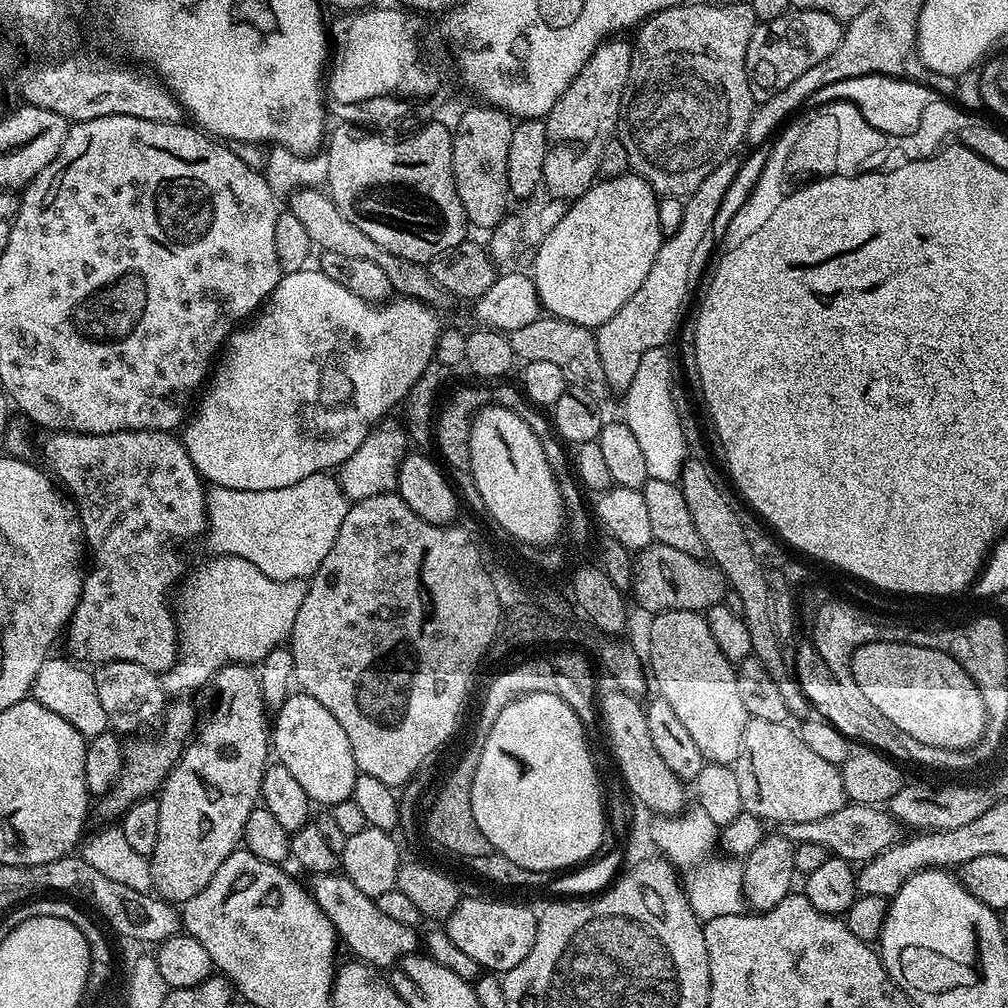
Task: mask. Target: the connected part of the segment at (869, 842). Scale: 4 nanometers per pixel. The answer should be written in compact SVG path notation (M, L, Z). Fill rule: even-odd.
M848 802L842 810L834 810L834 814L826 814L826 818L814 818L814 822L781 824L778 832L791 844L814 842L814 846L822 846L833 856L841 856L849 862L867 862L888 849L888 824L890 816L887 811L870 804Z

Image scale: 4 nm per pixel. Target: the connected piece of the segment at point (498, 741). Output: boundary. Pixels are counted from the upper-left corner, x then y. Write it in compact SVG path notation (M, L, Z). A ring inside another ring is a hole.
M550 692L518 697L514 702L510 702L510 706L506 706L506 710L502 710L502 714L498 714L498 718L494 718L494 726L490 726L490 734L486 737L478 758L474 786L470 794L474 822L478 822L478 830L486 834L497 853L505 855L526 870L546 871L551 874L559 873L561 870L572 870L591 861L601 851L600 843L604 840L604 800L600 797L600 780L596 777L596 764L592 761L592 752L588 749L588 740L584 735L586 729L578 715L561 697L556 697Z

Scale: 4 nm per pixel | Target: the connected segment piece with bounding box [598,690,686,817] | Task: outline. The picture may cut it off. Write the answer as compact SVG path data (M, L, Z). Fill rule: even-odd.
M619 690L611 691L599 697L598 720L601 725L604 723L604 732L608 735L612 756L616 759L616 768L625 786L632 791L632 800L644 804L656 816L679 816L686 808L686 784L676 777L666 762L662 762L658 750L654 750L650 729L646 727L645 705L637 697L628 696Z

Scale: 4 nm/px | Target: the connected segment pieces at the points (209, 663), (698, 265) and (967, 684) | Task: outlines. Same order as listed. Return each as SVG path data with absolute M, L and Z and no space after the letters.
M223 554L214 556L214 559L204 563L196 572L196 575L190 577L189 575L183 584L179 587L176 599L176 614L177 614L177 631L178 631L178 655L174 667L170 671L161 675L163 682L163 690L165 695L171 697L185 697L193 695L192 692L201 688L208 683L208 685L215 679L216 672L224 668L228 664L247 664L249 666L258 664L264 660L266 654L270 654L270 650L281 647L292 635L293 624L295 618L298 616L298 609L302 606L302 601L305 598L305 590L307 583L301 580L276 580L268 578L263 574L258 567L251 565L244 558L237 556L225 556Z
M736 154L728 156L726 162L702 178L698 190L684 200L682 226L678 226L676 233L661 243L656 261L650 266L650 274L646 274L642 286L634 290L630 302L626 302L614 318L595 329L598 358L602 358L602 370L609 389L627 390L630 382L634 382L634 373L638 370L642 354L651 348L665 347L669 343L667 340L675 334L684 316L684 307L692 296L692 287L699 282L700 275L706 272L713 259L714 245L718 240L716 219L720 216L724 195L731 190L740 172L738 157Z
M870 641L853 652L851 683L856 684L862 694L866 694L867 701L882 714L885 722L927 746L962 751L972 748L985 736L990 713L983 702L983 695L963 665L938 650L909 642Z

